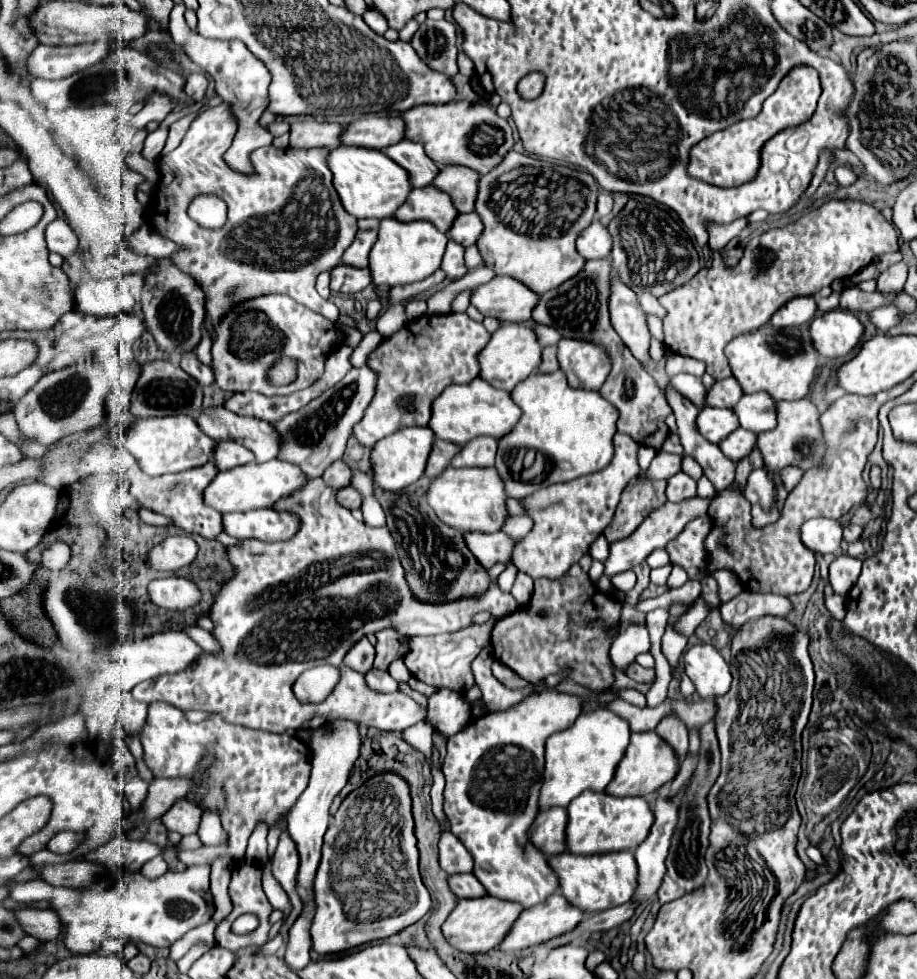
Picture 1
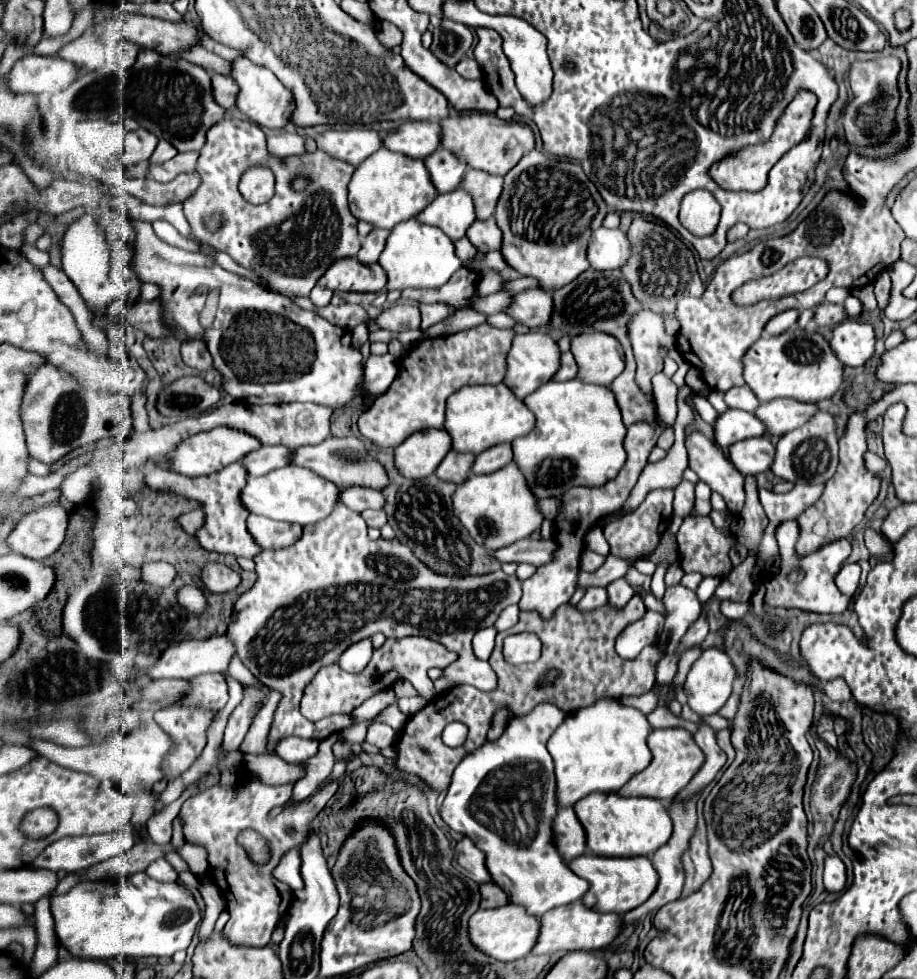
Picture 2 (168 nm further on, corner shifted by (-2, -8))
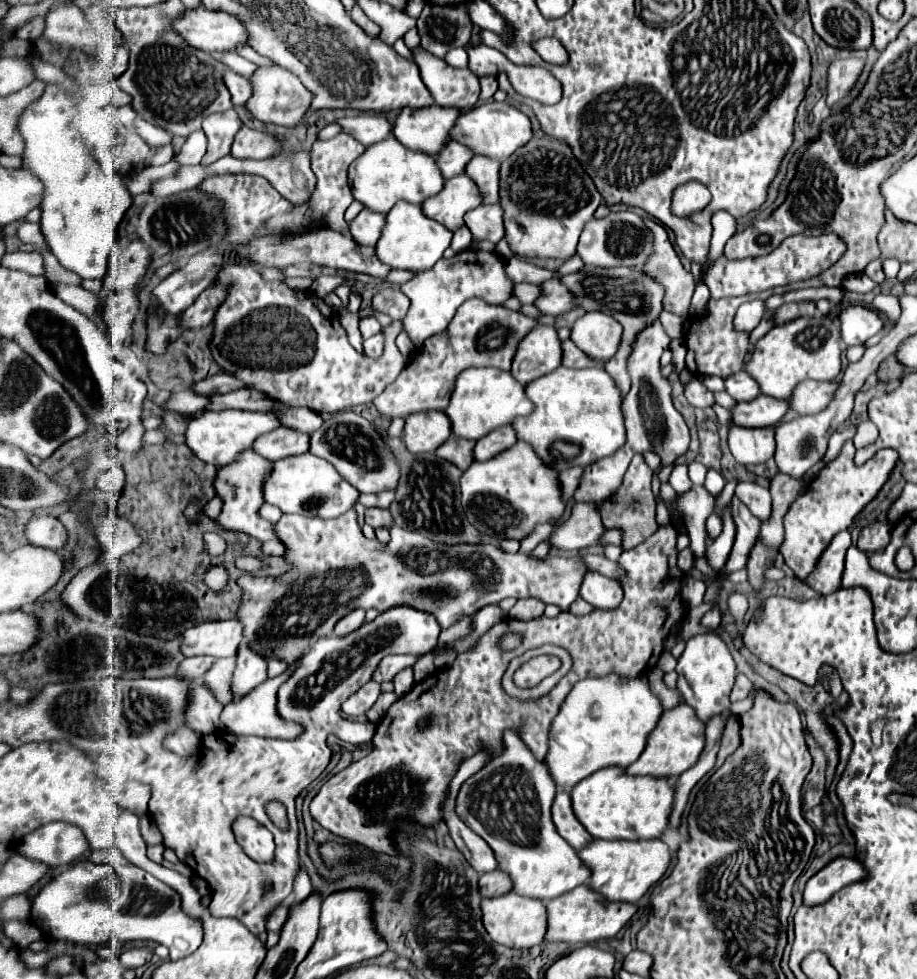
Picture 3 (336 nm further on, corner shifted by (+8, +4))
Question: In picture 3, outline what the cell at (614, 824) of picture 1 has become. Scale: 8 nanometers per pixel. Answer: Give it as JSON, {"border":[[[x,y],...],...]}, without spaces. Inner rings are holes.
{"border":[[[598,770],[574,786],[572,808],[592,838],[600,840],[646,840],[660,838],[672,810],[672,786],[666,778],[628,776],[624,770]]]}

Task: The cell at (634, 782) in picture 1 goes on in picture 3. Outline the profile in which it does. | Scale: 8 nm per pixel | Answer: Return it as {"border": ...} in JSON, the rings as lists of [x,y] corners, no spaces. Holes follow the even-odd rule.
{"border":[[[680,704],[672,710],[666,710],[660,716],[658,724],[654,726],[654,730],[648,736],[642,756],[626,768],[626,774],[654,776],[654,778],[676,778],[678,774],[682,774],[684,770],[694,766],[694,762],[698,760],[702,750],[704,750],[704,726],[698,722],[698,718],[694,718],[694,710],[690,710],[690,706]]]}

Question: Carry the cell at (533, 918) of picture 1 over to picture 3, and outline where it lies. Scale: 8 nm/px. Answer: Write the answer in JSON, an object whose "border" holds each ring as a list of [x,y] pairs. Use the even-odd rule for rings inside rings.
{"border":[[[586,884],[562,894],[560,898],[552,898],[546,904],[548,912],[548,930],[546,940],[548,942],[568,942],[568,944],[588,944],[596,940],[614,938],[624,924],[634,916],[636,906],[626,902],[608,902],[594,890],[590,890]]]}

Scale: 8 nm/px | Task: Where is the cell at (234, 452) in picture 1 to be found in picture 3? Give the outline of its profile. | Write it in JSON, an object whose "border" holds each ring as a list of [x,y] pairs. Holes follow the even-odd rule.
{"border":[[[276,428],[270,434],[262,434],[260,438],[254,440],[252,450],[266,458],[268,462],[276,462],[278,458],[286,458],[286,456],[296,456],[296,454],[304,454],[308,452],[308,434],[302,434],[298,430],[292,428]]]}

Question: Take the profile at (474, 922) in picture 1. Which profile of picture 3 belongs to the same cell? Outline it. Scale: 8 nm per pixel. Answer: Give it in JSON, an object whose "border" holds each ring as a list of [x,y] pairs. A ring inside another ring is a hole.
{"border":[[[508,892],[498,898],[484,898],[482,900],[482,924],[488,936],[508,948],[532,948],[544,942],[546,934],[546,908],[540,900],[524,898],[514,892]]]}

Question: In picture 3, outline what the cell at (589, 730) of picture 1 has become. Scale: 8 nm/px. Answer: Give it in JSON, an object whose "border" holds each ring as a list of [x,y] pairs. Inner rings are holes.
{"border":[[[616,674],[602,676],[602,678],[586,678],[578,682],[566,700],[562,702],[558,716],[550,724],[550,736],[548,736],[548,754],[546,754],[546,766],[550,770],[550,776],[554,782],[562,788],[576,786],[580,780],[590,776],[596,770],[608,768],[608,766],[620,766],[626,768],[632,762],[638,760],[638,756],[644,752],[646,738],[656,726],[658,718],[662,714],[662,706],[658,698],[650,692],[648,680],[644,676],[628,680]]]}

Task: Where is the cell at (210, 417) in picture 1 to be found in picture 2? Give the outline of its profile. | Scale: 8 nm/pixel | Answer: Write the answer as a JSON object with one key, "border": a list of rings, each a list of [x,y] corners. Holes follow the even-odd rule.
{"border":[[[330,436],[330,438],[326,438],[318,446],[302,446],[302,448],[296,448],[292,464],[310,468],[310,470],[314,470],[316,474],[328,478],[330,482],[334,482],[340,488],[360,486],[360,488],[372,488],[372,490],[378,490],[380,492],[380,490],[384,490],[384,486],[388,486],[386,468],[378,460],[374,460],[370,456],[368,448],[364,446],[364,440],[362,438],[356,438],[356,436],[344,436],[344,438]]]}

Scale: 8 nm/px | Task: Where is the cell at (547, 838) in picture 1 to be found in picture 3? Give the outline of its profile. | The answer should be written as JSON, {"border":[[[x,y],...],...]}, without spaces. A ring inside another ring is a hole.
{"border":[[[558,792],[552,804],[552,820],[556,826],[556,832],[576,850],[584,848],[592,836],[584,830],[584,826],[576,820],[574,812],[572,812],[572,802],[570,802],[570,794],[566,792]]]}

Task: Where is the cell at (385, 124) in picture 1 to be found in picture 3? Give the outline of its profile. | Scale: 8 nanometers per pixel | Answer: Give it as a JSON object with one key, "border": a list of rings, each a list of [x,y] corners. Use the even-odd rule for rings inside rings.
{"border":[[[404,108],[392,128],[392,134],[398,142],[410,150],[420,150],[426,154],[438,154],[446,144],[448,132],[460,116],[458,108]]]}

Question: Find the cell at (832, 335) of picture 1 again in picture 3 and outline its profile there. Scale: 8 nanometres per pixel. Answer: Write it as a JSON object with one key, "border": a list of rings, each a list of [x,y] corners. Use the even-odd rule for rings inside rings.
{"border":[[[848,306],[842,308],[840,316],[840,334],[842,342],[846,346],[858,346],[864,344],[868,338],[872,338],[876,332],[882,330],[882,318],[874,310],[866,306]]]}

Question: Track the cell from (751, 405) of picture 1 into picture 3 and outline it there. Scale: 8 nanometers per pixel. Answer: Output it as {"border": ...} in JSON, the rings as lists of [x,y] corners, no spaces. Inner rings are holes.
{"border":[[[802,380],[796,384],[796,388],[792,390],[792,394],[786,402],[788,402],[790,410],[794,410],[800,416],[818,414],[830,402],[834,390],[836,390],[834,382]]]}

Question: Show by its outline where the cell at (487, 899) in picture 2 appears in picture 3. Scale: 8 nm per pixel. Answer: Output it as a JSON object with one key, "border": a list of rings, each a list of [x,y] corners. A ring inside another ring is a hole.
{"border":[[[500,870],[482,874],[478,886],[480,886],[480,894],[482,894],[484,898],[502,896],[502,894],[506,894],[506,892],[512,890],[512,882],[510,882],[510,878],[506,878],[506,874],[502,874]]]}

